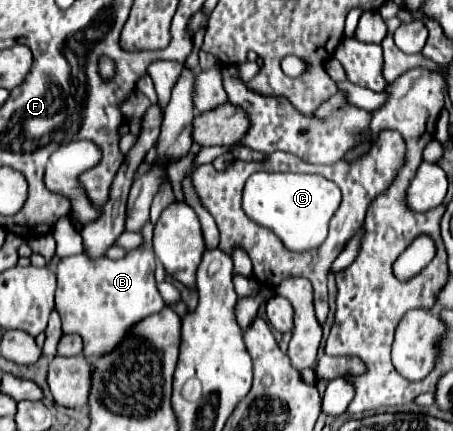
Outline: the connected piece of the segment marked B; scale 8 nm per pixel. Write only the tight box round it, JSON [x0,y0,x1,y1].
[56,221,164,357]

